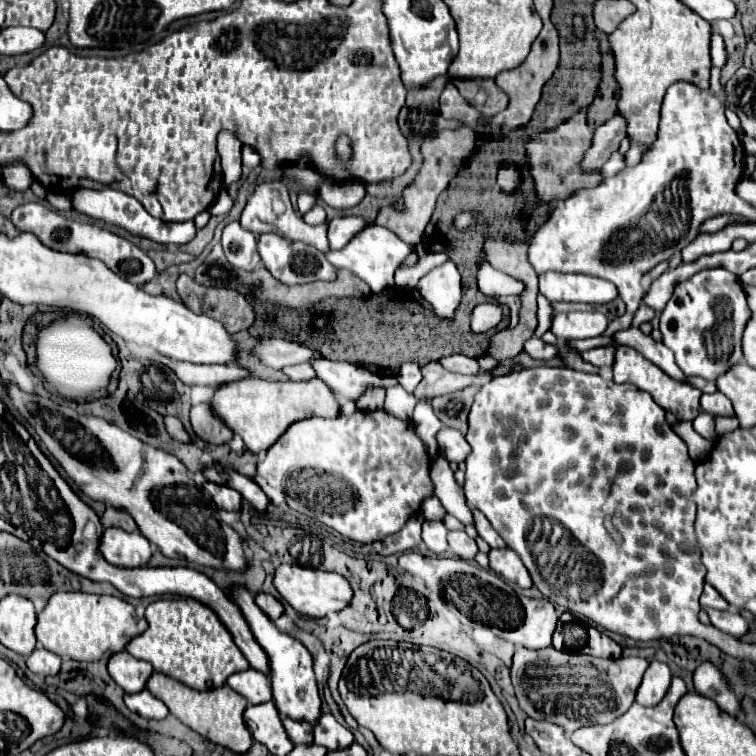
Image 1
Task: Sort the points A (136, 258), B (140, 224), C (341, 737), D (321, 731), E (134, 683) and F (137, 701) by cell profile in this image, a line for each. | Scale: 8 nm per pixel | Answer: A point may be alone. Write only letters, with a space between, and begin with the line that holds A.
A
B
C D
E
F

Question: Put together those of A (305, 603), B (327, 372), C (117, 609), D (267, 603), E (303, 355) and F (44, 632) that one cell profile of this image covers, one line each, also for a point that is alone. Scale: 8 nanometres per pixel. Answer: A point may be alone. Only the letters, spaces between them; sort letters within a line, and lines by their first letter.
A
B
C F
D
E

